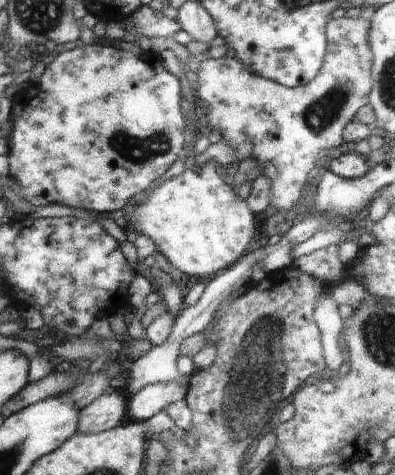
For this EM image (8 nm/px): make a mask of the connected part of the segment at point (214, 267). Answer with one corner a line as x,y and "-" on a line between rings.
212,160
200,166
187,168
180,174
166,180
160,186
152,188
146,198
132,201
133,209
127,208
131,214
126,217
125,227
150,238
155,244
157,252
166,256
166,260
182,272
188,279
198,281
200,278
212,278
223,270
230,268
230,264
236,264
247,248
252,244
256,233
257,215
250,210
246,199
243,201
238,196
233,186
226,184
221,176
218,176

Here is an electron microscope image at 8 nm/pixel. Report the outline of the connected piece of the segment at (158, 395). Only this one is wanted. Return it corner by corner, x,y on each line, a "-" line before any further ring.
170,380
170,382
148,384
142,390
128,397
127,411
130,421
143,421
152,418
158,412
165,410
167,406
185,398
187,388
182,384

